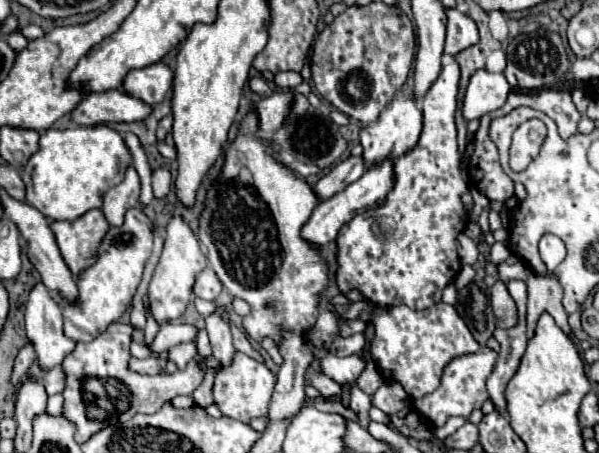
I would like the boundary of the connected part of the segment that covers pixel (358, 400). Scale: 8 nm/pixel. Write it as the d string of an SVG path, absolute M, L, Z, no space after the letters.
M353 387L349 397L349 407L359 415L359 423L361 427L367 427L369 417L365 417L365 413L371 409L371 397L365 395L359 387Z

